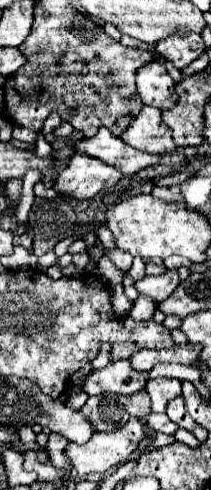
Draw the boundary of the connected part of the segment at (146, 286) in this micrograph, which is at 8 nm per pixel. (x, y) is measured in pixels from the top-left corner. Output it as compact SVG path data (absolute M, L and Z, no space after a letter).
M172 269L172 271L166 271L162 275L156 275L156 277L144 277L142 281L136 281L134 285L136 285L138 293L148 295L156 303L160 303L172 295L172 291L178 287L178 283L180 283L178 271Z

